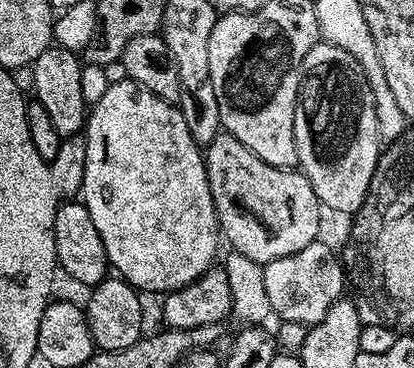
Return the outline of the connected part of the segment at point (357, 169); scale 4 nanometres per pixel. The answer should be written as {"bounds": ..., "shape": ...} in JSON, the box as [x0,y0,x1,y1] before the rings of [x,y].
{"bounds":[293,41,381,217],"shape":[[[322,41],[315,43],[309,53],[305,53],[305,61],[299,70],[299,100],[295,103],[295,124],[293,133],[297,141],[298,166],[313,185],[313,193],[317,193],[320,204],[331,211],[340,211],[351,217],[361,209],[366,193],[377,169],[381,140],[377,129],[377,105],[373,97],[373,89],[365,77],[365,69],[357,65],[345,49],[337,49],[337,45],[329,45]]]}

